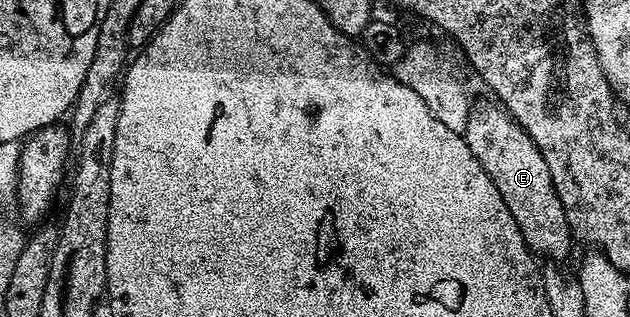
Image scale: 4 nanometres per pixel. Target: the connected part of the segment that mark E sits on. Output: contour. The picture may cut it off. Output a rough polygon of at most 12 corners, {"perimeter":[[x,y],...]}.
{"perimeter":[[504,108],[470,112],[471,155],[527,247],[575,246],[539,147]]}

